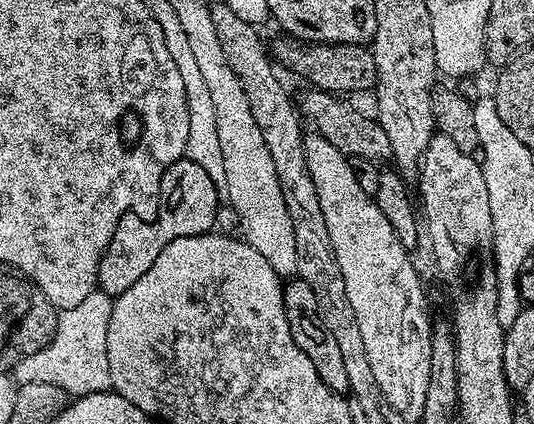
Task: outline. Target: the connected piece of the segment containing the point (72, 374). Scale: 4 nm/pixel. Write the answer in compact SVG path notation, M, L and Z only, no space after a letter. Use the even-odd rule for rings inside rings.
M94 288L83 304L75 304L73 310L64 311L63 325L49 344L20 363L20 377L26 382L55 384L70 396L102 393L109 386L107 324L112 311L113 298L100 288Z

